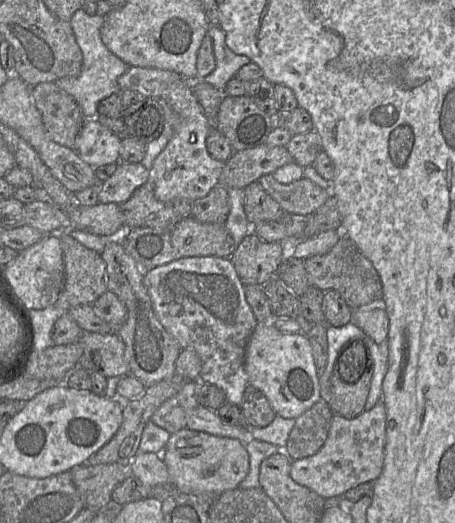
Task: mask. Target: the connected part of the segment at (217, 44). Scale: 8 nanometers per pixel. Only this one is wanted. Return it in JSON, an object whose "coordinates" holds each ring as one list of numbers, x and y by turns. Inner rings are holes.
{"coordinates":[[209,23,209,29,206,34,212,39,216,67,204,77,203,81,223,91,226,83,232,77,236,77,237,71,242,66,250,63,251,60,249,57,235,54,229,49,226,44,225,32,220,26]]}

